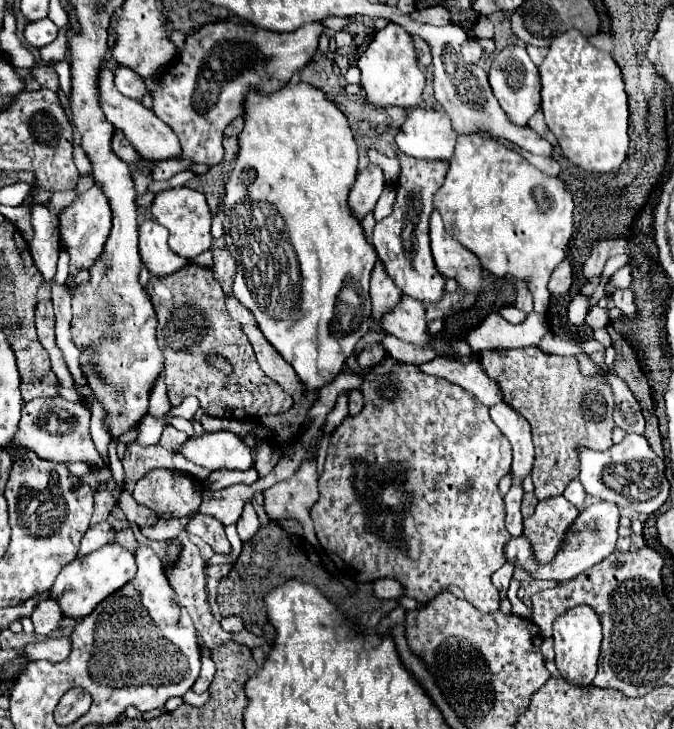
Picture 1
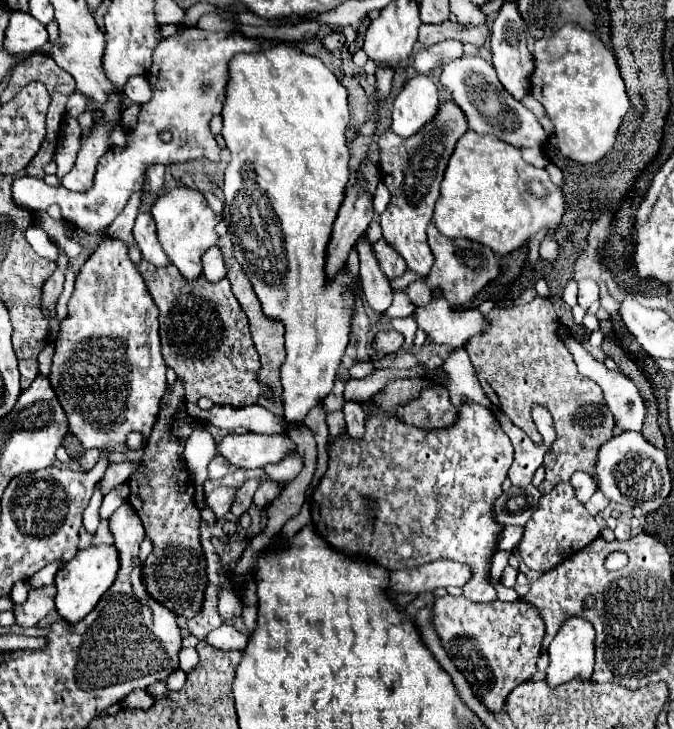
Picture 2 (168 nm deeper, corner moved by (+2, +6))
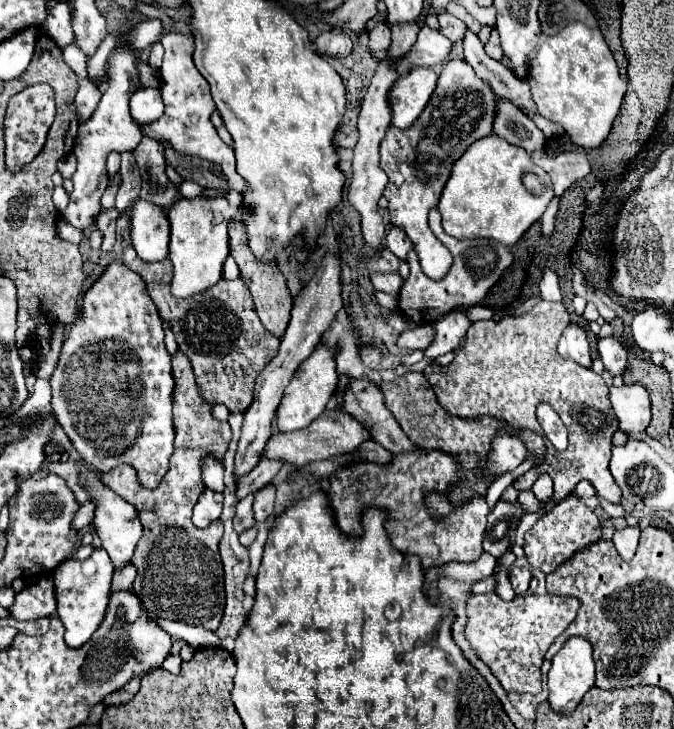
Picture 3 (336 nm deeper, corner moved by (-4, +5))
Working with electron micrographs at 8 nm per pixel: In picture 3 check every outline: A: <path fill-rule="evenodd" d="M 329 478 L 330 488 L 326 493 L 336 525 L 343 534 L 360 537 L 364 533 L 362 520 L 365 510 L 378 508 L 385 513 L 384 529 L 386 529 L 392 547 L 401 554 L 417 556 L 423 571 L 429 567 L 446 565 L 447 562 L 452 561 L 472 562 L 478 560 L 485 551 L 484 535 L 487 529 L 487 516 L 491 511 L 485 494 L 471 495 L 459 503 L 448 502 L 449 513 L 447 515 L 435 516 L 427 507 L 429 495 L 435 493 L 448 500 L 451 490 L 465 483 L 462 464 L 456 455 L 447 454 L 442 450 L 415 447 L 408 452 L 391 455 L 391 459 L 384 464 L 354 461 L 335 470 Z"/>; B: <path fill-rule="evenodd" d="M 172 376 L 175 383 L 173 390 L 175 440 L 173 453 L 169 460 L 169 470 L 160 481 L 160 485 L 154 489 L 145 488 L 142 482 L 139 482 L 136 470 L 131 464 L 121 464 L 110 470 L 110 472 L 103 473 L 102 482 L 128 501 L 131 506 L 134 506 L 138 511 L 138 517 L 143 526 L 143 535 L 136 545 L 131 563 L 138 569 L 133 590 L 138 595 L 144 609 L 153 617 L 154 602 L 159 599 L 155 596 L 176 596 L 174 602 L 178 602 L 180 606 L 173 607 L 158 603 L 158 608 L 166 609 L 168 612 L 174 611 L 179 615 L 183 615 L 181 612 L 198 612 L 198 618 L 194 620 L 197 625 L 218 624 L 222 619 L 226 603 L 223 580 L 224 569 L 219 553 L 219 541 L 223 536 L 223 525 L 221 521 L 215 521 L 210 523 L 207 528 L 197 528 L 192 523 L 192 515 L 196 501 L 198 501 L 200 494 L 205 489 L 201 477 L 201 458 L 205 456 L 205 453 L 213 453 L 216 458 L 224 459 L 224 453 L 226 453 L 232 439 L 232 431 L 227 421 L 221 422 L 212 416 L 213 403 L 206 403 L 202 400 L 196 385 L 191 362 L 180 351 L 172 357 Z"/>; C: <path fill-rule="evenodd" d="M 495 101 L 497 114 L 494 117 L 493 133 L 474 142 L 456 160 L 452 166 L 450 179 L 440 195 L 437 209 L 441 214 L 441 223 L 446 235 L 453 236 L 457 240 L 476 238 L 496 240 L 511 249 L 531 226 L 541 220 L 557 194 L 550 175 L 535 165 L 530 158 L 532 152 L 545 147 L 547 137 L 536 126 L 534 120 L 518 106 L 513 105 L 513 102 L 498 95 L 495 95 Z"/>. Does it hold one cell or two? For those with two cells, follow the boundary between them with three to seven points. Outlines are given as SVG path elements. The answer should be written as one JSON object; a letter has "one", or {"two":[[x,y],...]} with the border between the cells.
{"A":"one","B":"one","C":{"two":[[492,133],[499,135],[514,145],[522,147],[530,153]]}}

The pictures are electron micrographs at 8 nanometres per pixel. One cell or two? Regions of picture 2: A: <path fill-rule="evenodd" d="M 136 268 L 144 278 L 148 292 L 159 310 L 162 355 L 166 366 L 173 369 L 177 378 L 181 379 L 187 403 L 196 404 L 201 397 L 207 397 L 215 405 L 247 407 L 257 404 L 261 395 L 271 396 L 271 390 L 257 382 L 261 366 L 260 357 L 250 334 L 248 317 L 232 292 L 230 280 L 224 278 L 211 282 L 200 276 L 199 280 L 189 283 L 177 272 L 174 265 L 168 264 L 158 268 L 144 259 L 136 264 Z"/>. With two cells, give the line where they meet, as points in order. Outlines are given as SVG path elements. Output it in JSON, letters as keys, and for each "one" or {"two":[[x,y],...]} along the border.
{"A":"one"}

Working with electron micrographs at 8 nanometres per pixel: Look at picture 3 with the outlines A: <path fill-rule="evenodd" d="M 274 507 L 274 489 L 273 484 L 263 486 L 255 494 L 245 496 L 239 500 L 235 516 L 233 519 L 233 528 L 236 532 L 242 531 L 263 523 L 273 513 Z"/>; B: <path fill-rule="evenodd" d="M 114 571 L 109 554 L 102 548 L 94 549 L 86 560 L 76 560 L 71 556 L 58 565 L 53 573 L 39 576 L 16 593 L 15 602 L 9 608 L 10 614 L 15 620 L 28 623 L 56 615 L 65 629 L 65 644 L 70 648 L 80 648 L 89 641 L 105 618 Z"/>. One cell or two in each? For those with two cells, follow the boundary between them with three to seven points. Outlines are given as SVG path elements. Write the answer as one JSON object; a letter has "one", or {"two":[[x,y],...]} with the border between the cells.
{"A":{"two":[[254,494],[252,511],[257,522]]},"B":{"two":[[52,573],[56,600],[55,614]]}}

